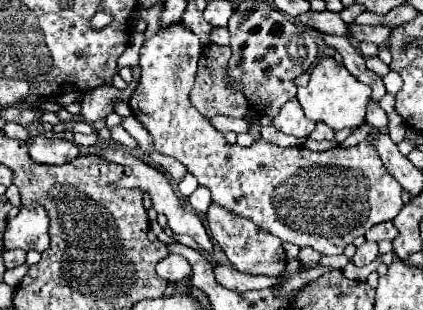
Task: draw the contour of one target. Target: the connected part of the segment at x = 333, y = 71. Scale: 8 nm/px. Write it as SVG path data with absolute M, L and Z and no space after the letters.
M325 56L321 58L313 70L307 86L297 88L297 100L301 102L305 116L315 122L325 122L333 130L341 128L357 128L363 122L363 114L367 108L367 98L371 94L371 88L359 82L355 76L349 74L349 70L335 62L335 58Z

